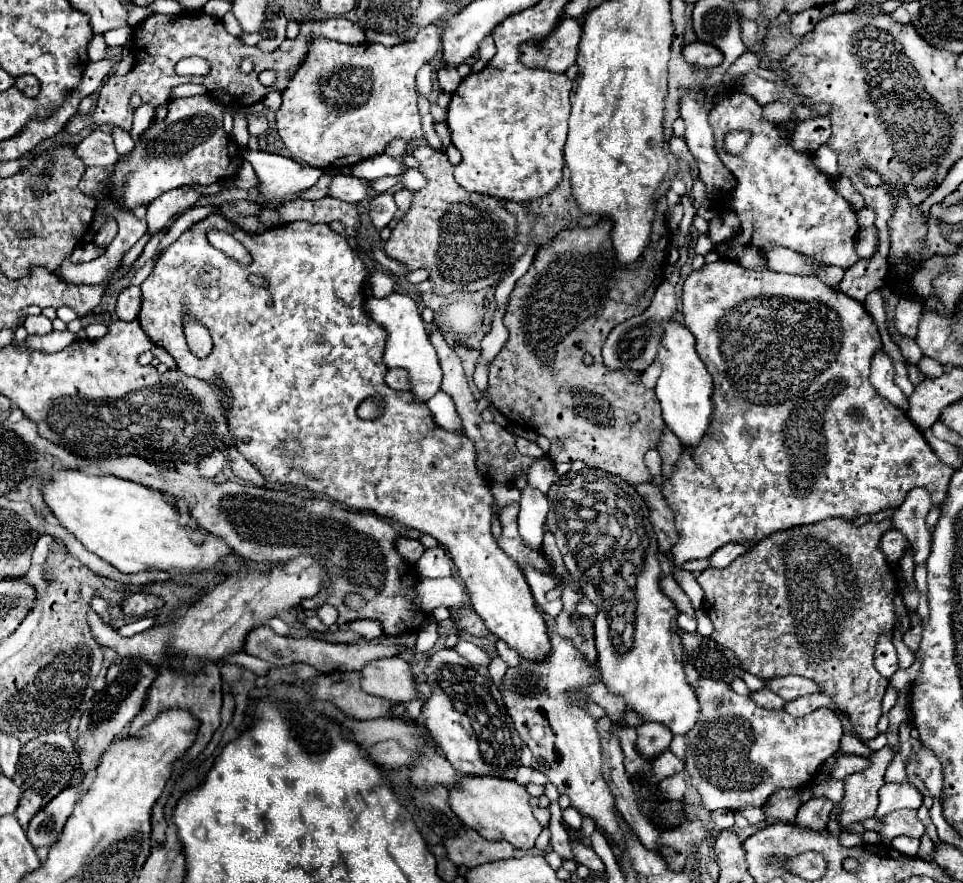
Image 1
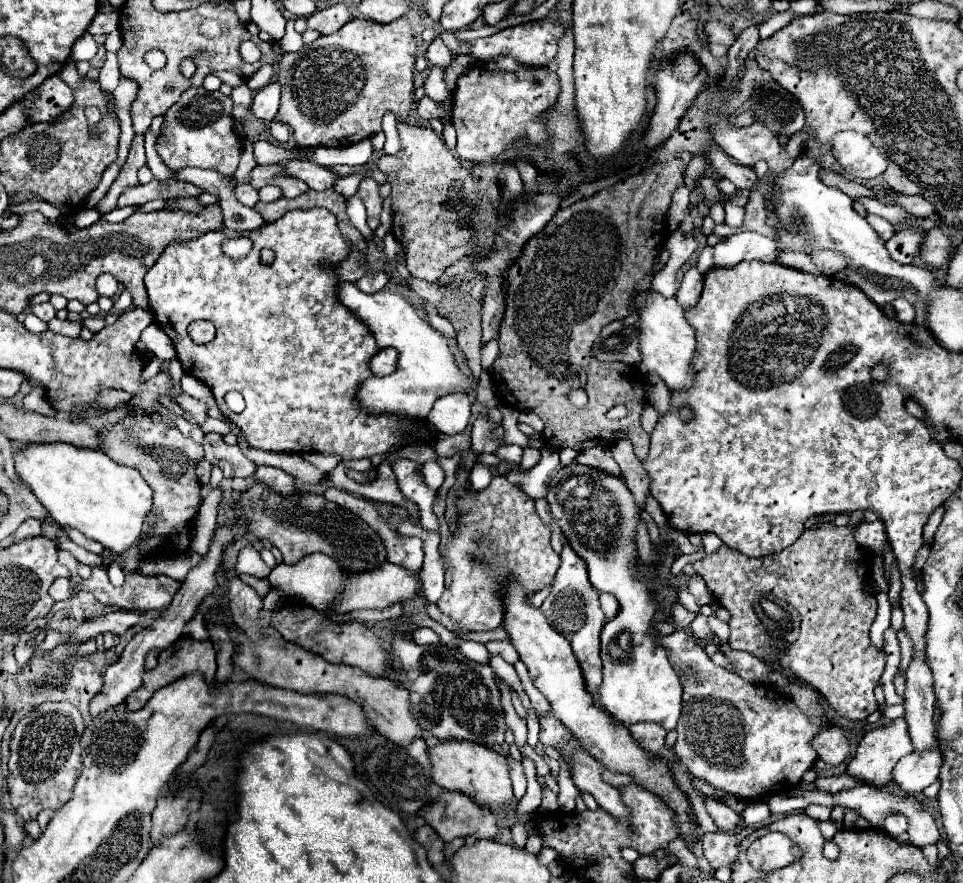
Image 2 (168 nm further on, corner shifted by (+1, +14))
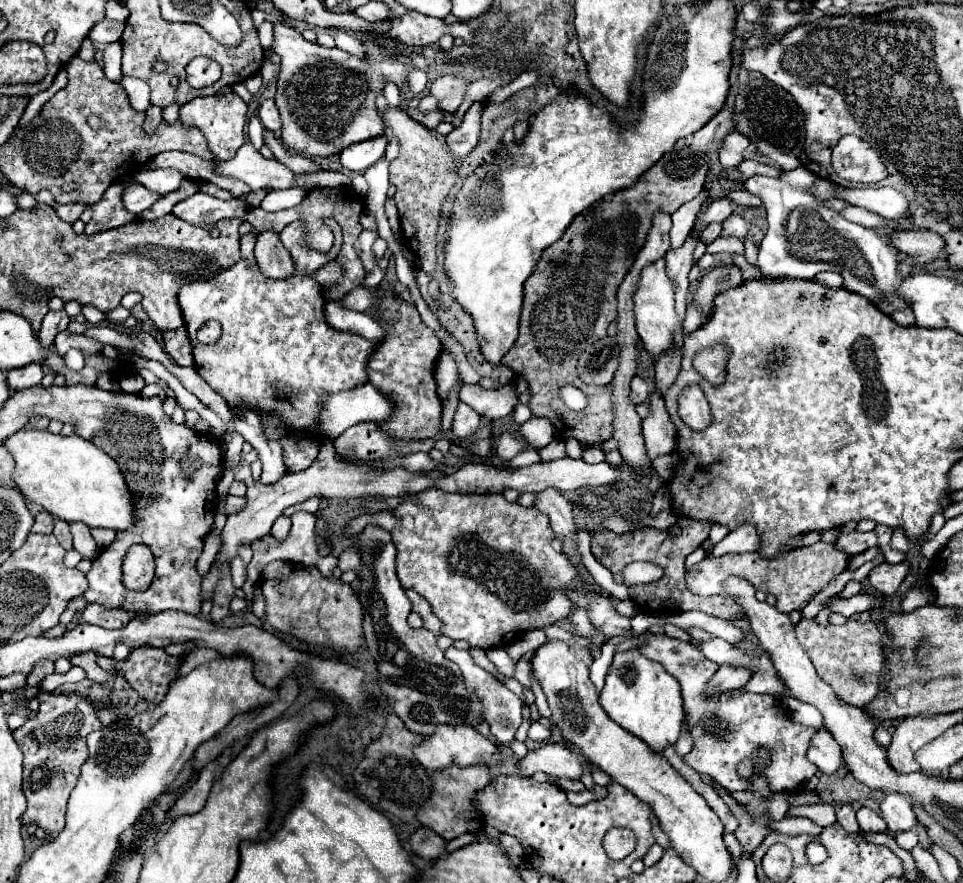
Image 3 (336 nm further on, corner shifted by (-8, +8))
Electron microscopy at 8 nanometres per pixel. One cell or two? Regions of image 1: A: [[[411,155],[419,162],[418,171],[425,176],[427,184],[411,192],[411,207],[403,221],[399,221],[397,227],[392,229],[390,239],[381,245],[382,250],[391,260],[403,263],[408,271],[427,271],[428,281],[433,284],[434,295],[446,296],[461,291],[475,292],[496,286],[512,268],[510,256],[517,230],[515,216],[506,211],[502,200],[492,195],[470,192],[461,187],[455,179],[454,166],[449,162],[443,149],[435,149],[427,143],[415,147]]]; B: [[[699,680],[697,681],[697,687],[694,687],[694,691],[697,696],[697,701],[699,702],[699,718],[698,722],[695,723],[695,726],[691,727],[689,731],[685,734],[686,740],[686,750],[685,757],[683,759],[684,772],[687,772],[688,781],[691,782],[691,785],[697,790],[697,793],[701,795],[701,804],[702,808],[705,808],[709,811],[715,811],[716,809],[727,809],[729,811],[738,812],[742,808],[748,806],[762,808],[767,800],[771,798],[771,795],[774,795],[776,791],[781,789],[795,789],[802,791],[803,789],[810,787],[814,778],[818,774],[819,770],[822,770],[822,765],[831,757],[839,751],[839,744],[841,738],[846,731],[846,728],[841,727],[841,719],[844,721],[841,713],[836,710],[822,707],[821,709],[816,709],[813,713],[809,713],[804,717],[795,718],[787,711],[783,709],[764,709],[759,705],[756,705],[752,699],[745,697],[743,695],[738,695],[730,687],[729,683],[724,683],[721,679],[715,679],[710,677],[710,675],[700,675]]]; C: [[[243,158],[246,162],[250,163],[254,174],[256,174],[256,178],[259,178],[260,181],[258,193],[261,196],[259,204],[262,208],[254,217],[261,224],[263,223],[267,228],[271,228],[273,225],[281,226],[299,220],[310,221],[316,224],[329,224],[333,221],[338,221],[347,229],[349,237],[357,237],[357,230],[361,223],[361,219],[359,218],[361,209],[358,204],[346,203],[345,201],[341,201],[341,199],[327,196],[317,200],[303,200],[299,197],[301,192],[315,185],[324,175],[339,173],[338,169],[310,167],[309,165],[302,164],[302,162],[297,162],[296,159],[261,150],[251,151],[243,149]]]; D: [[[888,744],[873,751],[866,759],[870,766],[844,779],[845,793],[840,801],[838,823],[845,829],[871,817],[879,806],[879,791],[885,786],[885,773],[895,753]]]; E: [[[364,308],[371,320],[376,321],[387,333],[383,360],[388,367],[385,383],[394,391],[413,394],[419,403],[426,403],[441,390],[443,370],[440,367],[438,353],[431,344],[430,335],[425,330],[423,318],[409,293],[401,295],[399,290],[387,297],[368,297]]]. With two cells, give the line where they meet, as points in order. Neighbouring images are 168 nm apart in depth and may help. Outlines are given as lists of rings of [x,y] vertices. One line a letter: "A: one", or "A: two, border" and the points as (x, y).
A: one
B: one
C: two, border (298, 197), (287, 199), (277, 208), (277, 224)
D: one
E: two, border (388, 368), (401, 367), (406, 372), (410, 391)

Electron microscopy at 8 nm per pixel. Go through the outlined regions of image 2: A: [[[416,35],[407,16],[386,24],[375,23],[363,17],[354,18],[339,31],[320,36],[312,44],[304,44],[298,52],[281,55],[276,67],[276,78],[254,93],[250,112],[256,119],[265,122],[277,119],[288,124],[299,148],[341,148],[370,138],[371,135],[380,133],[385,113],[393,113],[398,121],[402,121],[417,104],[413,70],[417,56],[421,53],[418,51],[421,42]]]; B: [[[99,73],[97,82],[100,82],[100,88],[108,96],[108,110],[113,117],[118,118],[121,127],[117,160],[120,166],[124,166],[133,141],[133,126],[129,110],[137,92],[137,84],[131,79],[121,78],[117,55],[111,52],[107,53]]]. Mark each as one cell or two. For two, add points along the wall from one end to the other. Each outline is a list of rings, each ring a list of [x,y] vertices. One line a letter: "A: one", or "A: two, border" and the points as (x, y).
A: two, border (275, 78), (280, 84), (280, 95), (275, 118)
B: two, border (121, 78), (112, 92), (117, 117)

